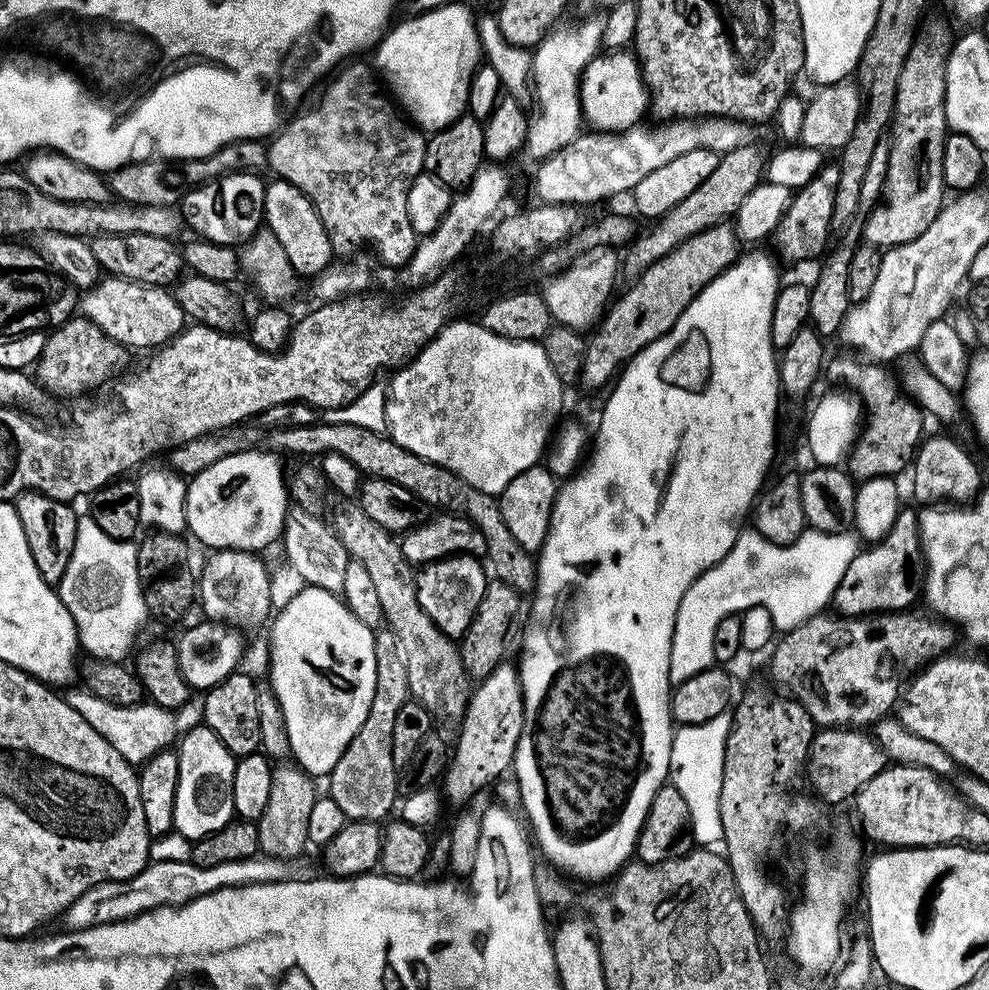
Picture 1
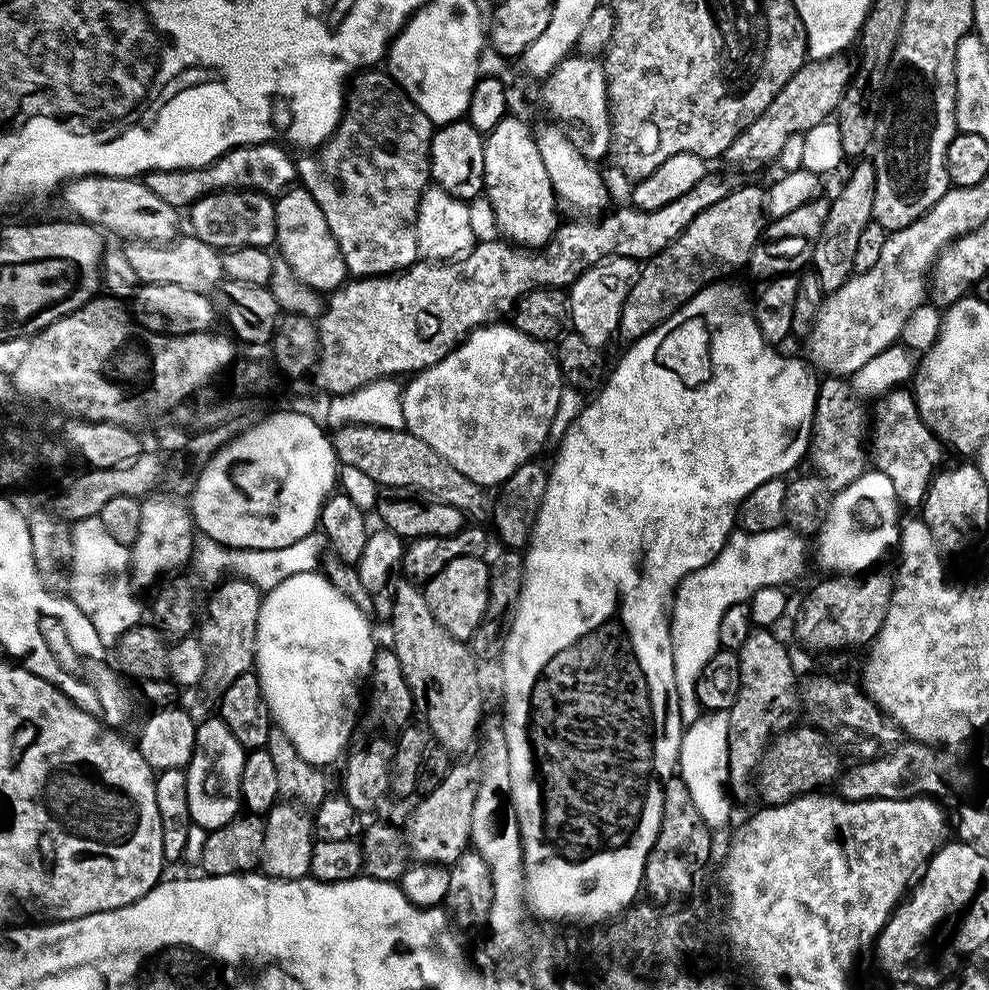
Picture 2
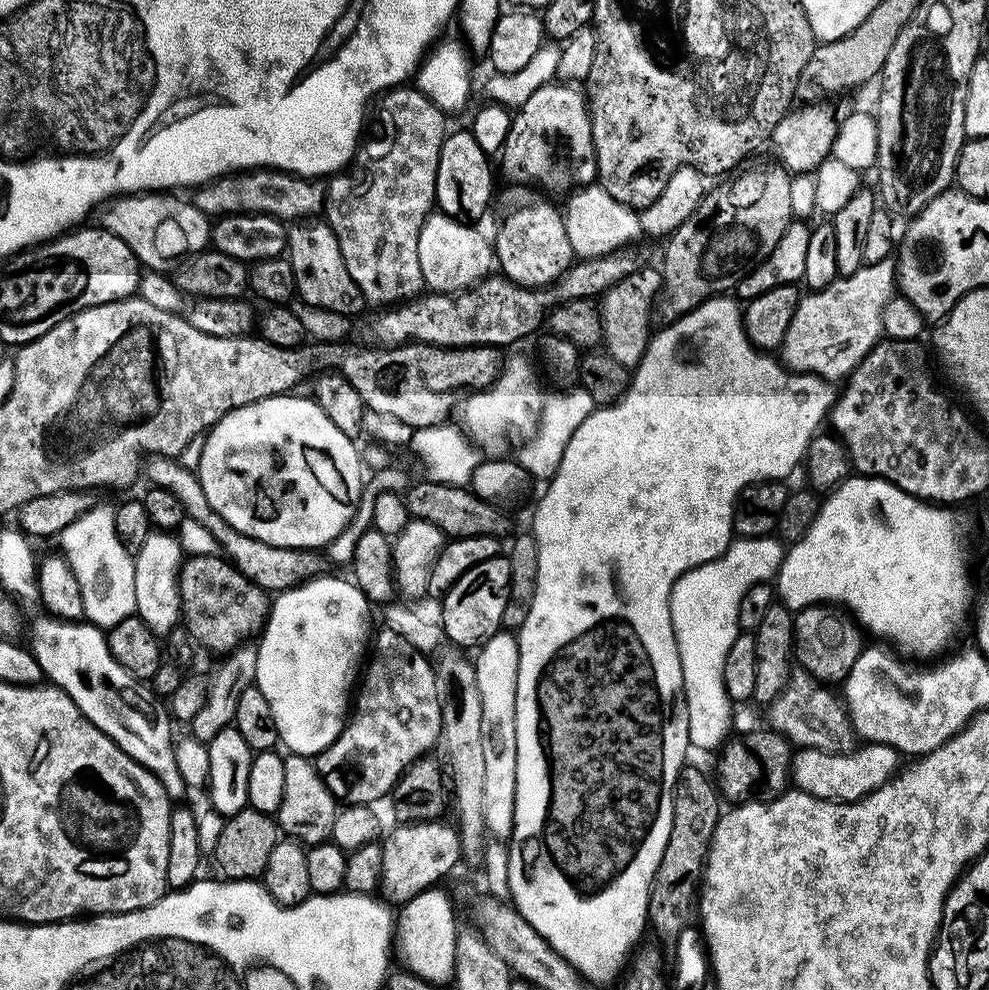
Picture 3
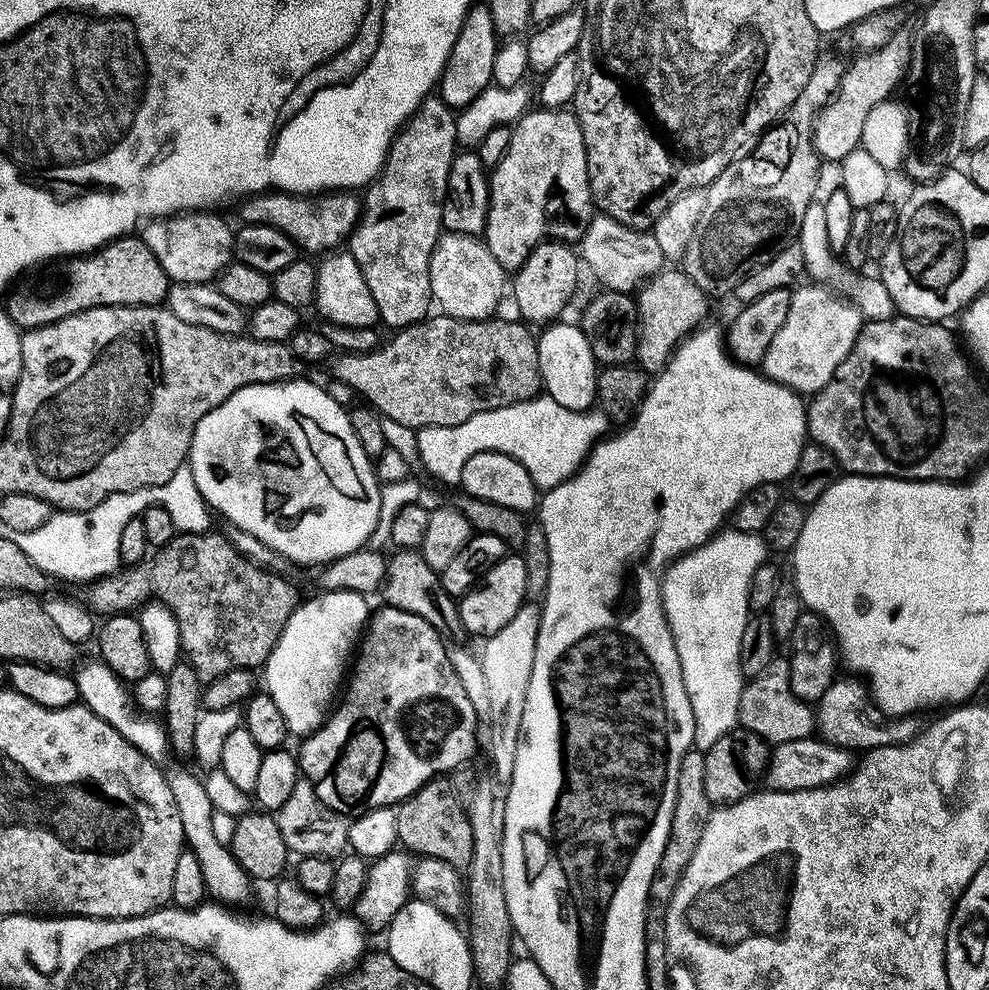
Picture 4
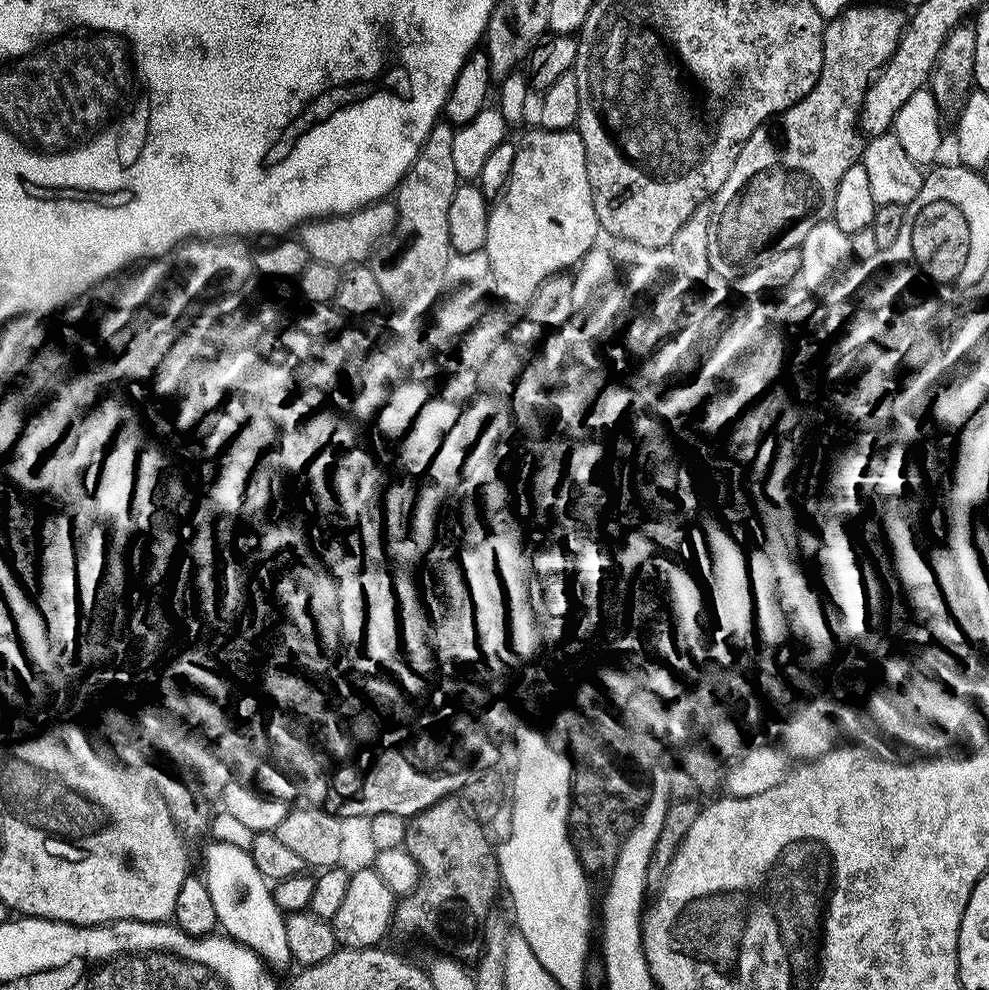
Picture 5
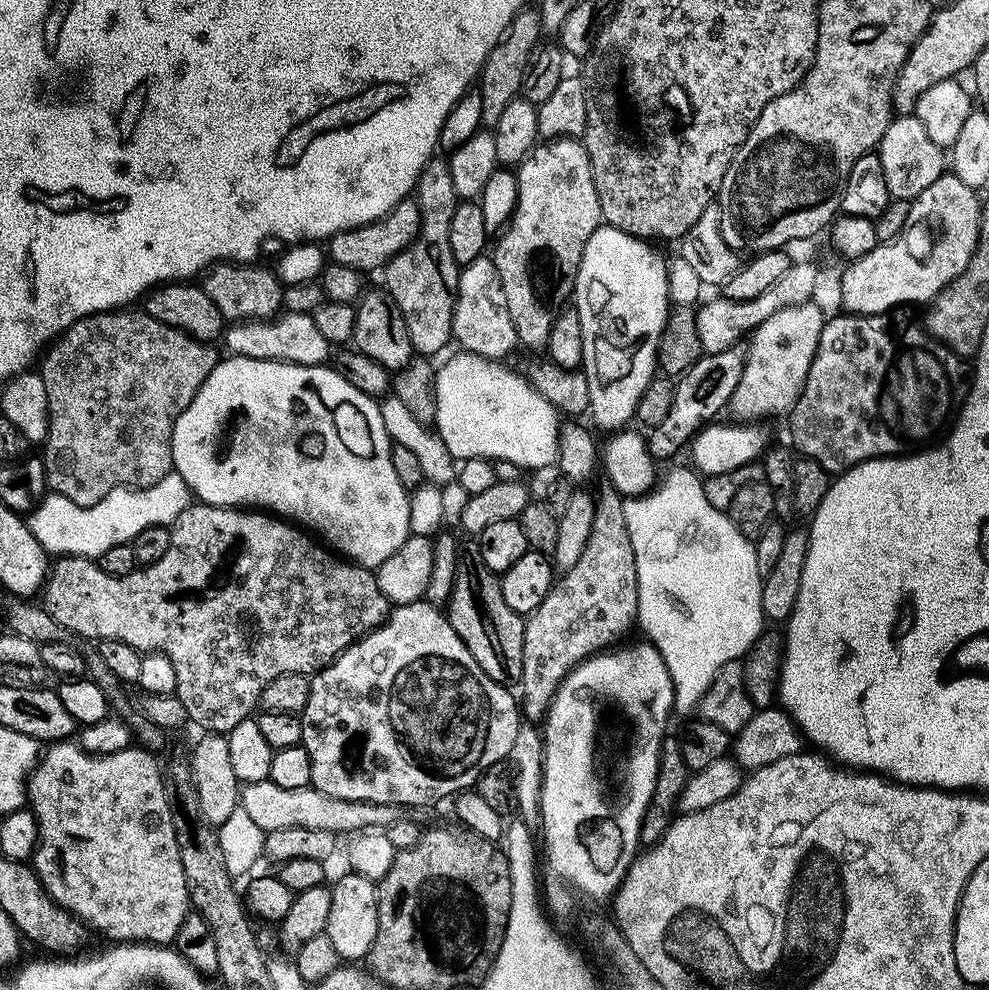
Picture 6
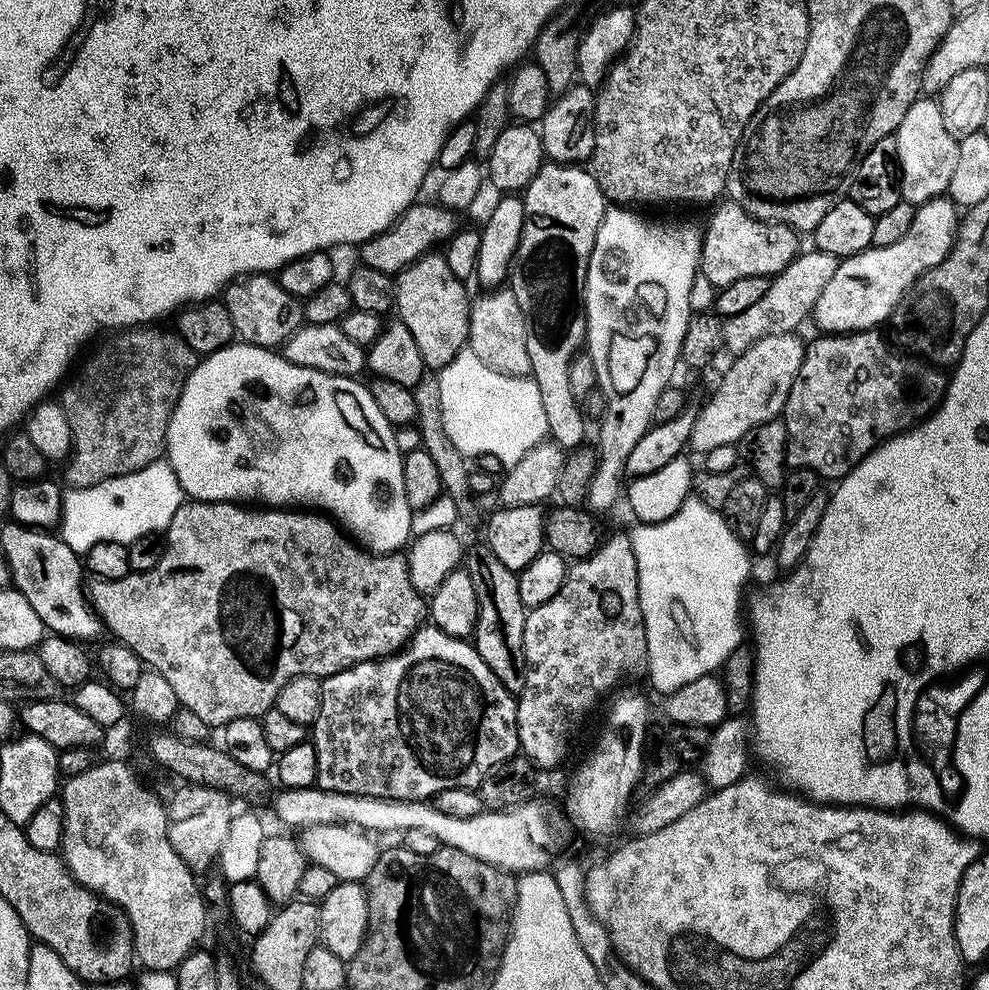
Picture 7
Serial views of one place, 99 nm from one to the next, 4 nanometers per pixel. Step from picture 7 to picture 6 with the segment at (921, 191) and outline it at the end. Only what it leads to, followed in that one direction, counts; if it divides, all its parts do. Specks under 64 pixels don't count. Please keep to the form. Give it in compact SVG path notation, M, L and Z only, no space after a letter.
M902 114L888 124L886 134L877 147L877 155L882 162L883 176L889 195L893 199L911 201L936 182L946 170L946 156L926 134L922 122L914 114Z

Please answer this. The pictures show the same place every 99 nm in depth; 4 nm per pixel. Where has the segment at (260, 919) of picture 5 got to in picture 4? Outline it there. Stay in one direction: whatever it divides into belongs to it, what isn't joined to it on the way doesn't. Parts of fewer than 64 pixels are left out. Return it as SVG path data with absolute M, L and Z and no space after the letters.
M184 768L167 769L166 775L170 794L174 794L178 814L182 817L182 830L187 847L195 854L199 865L202 866L202 878L208 887L208 896L224 906L246 903L252 896L253 881L244 873L242 866L238 866L231 847L214 838L212 822L214 809L201 777L199 775L196 777L194 773L187 772Z

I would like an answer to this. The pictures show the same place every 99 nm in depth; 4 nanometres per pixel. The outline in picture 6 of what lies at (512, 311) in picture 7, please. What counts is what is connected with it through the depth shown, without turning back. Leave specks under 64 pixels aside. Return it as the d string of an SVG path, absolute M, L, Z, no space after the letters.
M487 255L479 256L474 262L463 265L460 269L460 281L456 291L456 305L454 306L454 322L452 323L452 338L465 352L473 352L475 356L485 356L487 360L503 361L503 356L511 354L518 348L514 322L510 322L510 314L504 305L504 295L500 289L500 279L496 268Z

